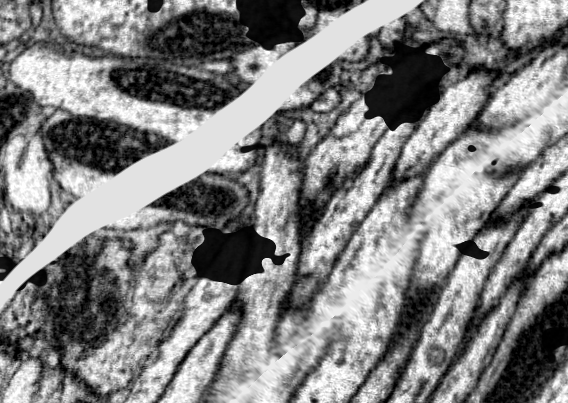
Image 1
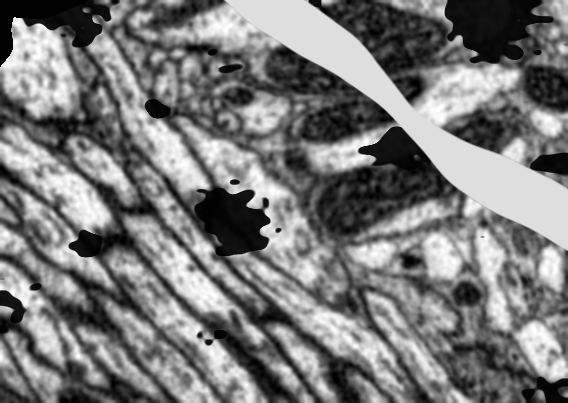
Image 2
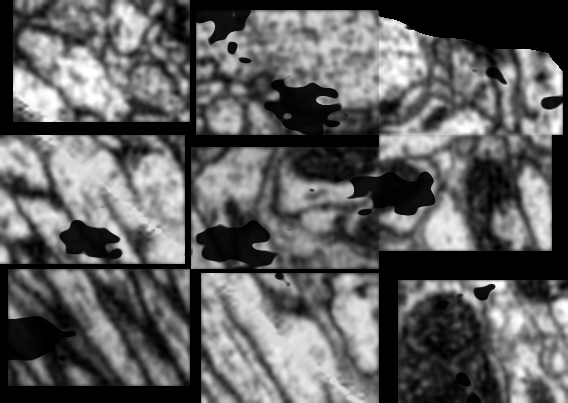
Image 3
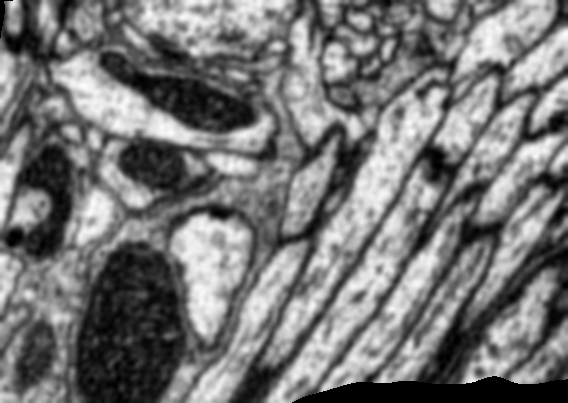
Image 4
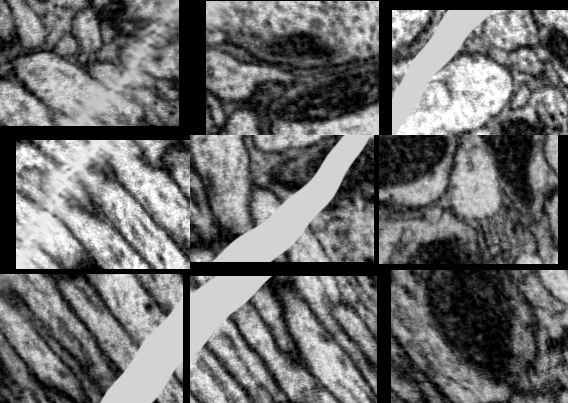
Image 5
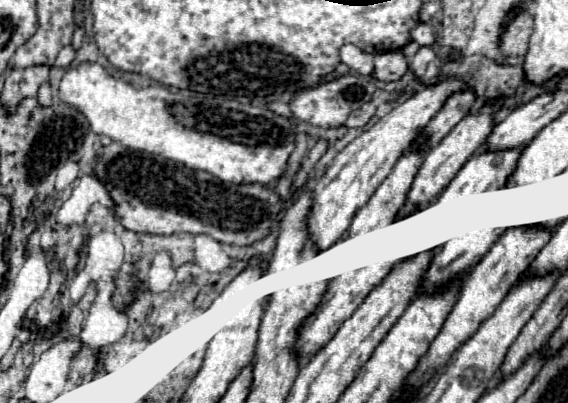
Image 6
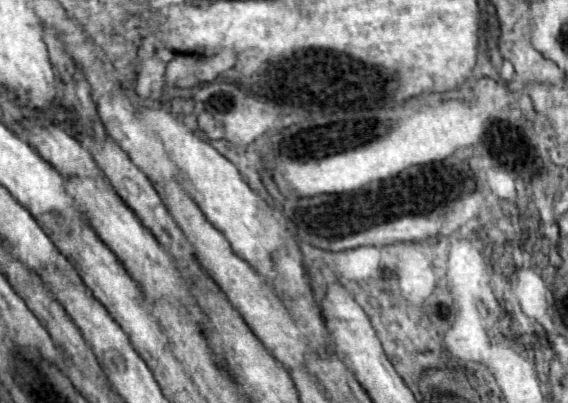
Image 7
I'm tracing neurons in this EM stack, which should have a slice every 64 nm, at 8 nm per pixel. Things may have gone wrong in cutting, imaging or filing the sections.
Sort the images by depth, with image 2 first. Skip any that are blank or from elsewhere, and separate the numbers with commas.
2, 7, 6, 1, 5, 3, 4

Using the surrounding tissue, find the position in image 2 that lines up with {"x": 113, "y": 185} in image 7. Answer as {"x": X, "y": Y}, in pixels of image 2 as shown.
{"x": 134, "y": 185}

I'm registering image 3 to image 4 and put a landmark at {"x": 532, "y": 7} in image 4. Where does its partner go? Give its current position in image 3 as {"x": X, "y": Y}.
{"x": 38, "y": 36}

